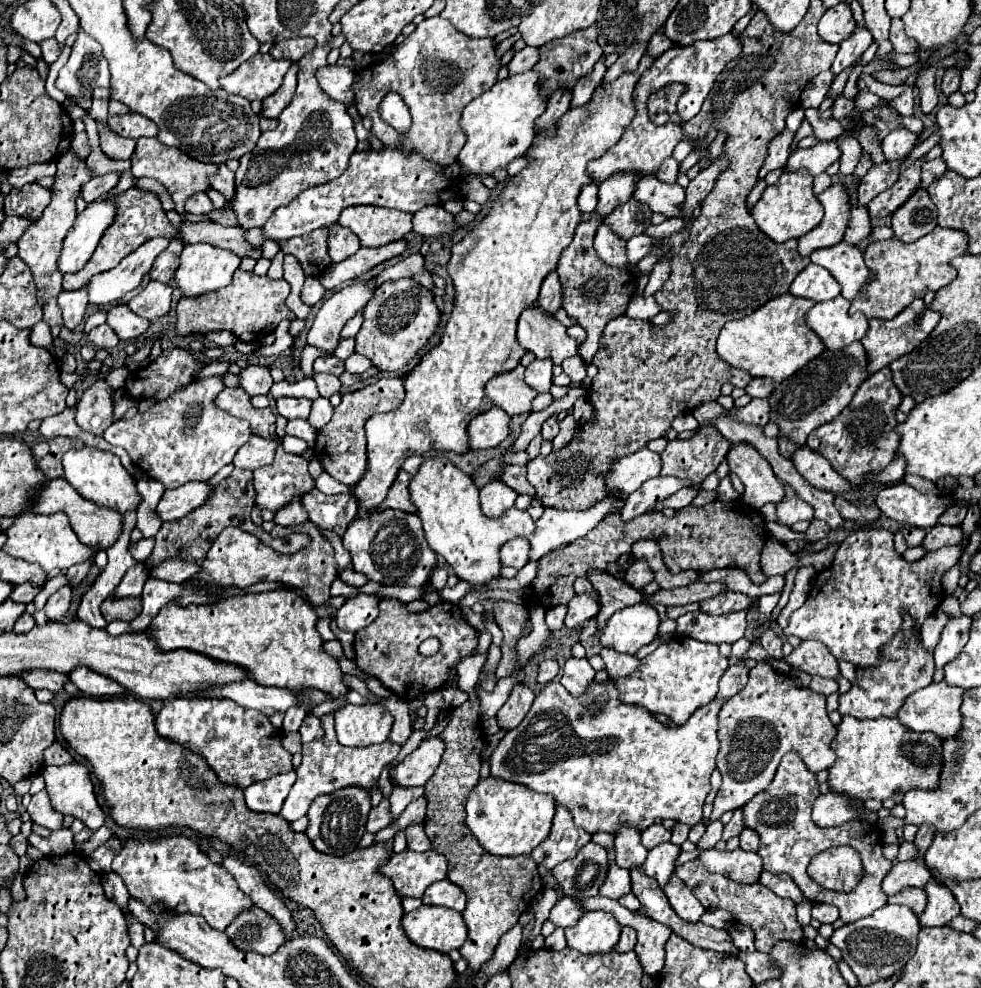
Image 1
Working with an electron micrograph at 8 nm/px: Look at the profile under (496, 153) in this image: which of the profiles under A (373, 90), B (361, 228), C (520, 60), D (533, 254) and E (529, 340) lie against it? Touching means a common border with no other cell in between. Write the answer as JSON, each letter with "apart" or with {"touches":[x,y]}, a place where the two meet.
{"A":{"touches":[461,116]},"B":"apart","C":{"touches":[521,72]},"D":{"touches":[531,143]},"E":"apart"}

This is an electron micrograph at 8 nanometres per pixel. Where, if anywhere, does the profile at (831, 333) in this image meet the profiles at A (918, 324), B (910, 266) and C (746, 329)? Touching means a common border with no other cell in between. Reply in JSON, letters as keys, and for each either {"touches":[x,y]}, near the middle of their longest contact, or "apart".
{"A":{"touches":[867,329]},"B":{"touches":[856,311]},"C":{"touches":[811,329]}}

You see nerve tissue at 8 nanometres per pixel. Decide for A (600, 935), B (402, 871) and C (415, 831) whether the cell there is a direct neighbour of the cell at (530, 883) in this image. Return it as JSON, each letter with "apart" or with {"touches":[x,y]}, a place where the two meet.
{"A":"apart","B":{"touches":[444,858]},"C":{"touches":[426,835]}}

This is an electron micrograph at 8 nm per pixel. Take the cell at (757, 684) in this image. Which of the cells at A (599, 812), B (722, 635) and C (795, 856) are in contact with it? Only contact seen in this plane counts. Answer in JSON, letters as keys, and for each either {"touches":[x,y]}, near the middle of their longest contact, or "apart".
{"A":{"touches":[717,734]},"B":"apart","C":{"touches":[775,772]}}

